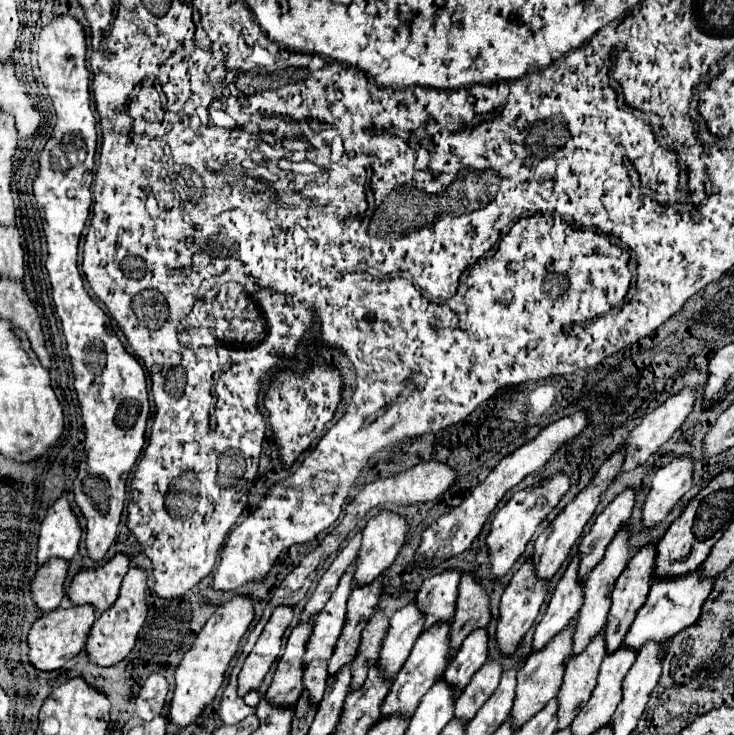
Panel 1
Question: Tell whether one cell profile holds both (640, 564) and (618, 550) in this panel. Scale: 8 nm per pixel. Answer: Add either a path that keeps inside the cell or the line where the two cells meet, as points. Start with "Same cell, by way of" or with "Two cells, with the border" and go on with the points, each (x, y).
Two cells, with the border (602, 633), (611, 606), (614, 584), (620, 577), (620, 574), (626, 569), (632, 555)

